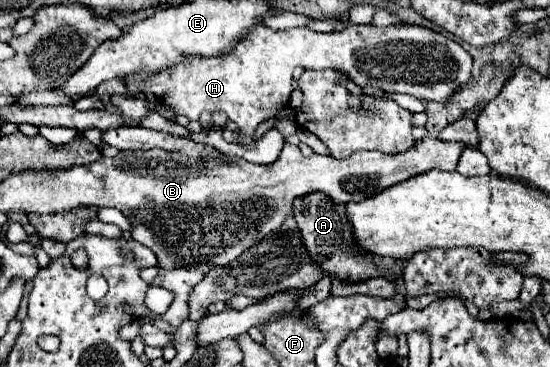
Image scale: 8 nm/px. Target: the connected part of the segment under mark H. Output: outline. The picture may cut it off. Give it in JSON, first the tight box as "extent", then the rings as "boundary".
{"extent":[125,24,471,136],"boundary":[[[349,24],[337,32],[313,32],[309,28],[289,28],[289,30],[271,30],[267,26],[255,26],[239,46],[231,54],[217,58],[185,58],[181,64],[155,74],[151,78],[141,78],[139,74],[129,76],[125,86],[129,92],[153,94],[161,104],[167,104],[175,110],[175,116],[185,116],[191,122],[199,120],[203,112],[225,112],[231,122],[237,124],[239,132],[245,136],[253,136],[255,128],[273,118],[281,108],[287,106],[291,96],[291,80],[293,68],[303,66],[307,70],[343,70],[359,88],[373,88],[381,92],[399,92],[409,94],[417,100],[437,100],[447,102],[459,86],[467,84],[471,78],[471,56],[469,52],[455,40],[443,36],[441,32],[415,26],[415,24],[389,24],[389,26],[373,26],[373,24]]]}

